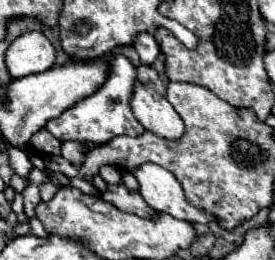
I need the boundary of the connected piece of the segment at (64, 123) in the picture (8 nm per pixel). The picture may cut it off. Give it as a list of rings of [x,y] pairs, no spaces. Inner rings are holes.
[[[113,55],[109,61],[109,73],[107,81],[99,87],[95,95],[85,97],[83,101],[75,103],[67,111],[63,111],[57,119],[51,119],[47,123],[47,129],[53,133],[53,129],[61,129],[61,141],[69,139],[113,139],[117,135],[141,135],[145,129],[143,125],[133,117],[129,99],[133,91],[133,79],[135,79],[135,67],[125,55]]]

